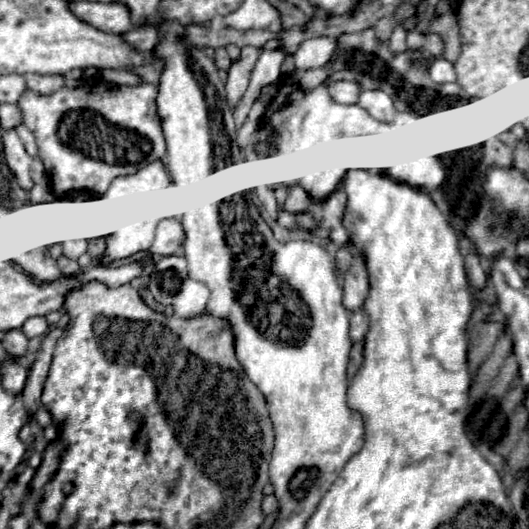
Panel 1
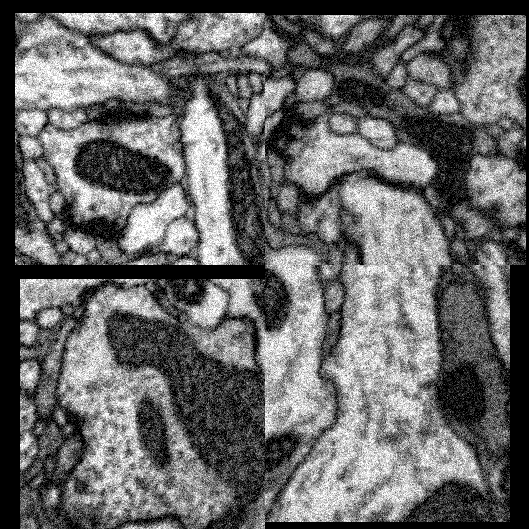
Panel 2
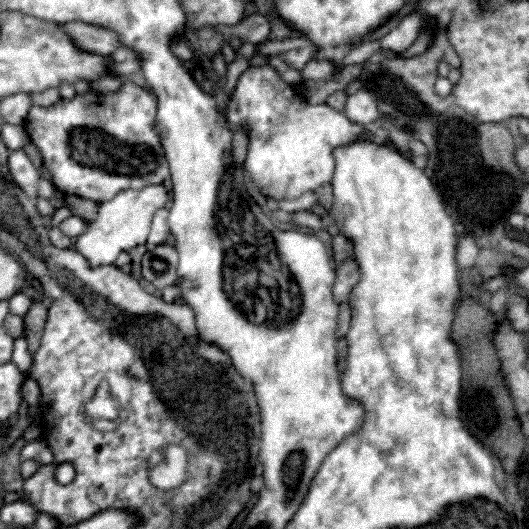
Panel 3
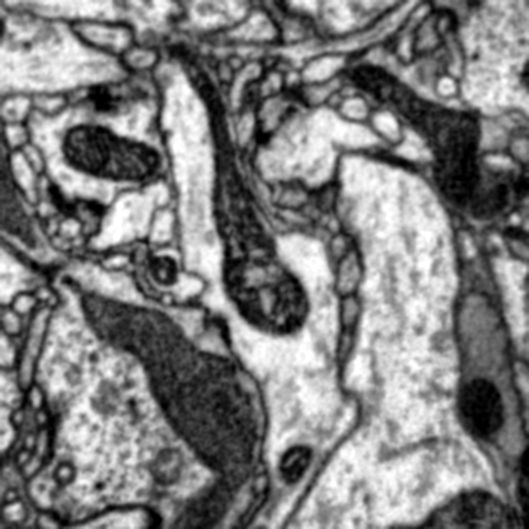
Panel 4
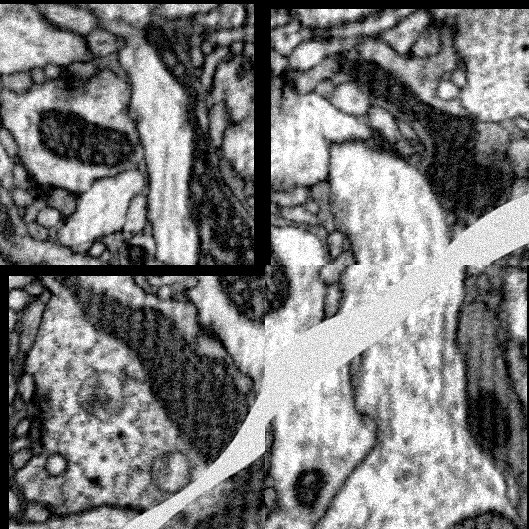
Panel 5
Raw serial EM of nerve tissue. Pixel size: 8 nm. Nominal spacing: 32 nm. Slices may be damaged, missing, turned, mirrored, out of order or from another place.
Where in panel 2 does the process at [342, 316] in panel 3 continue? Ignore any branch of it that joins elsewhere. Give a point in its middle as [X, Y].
[334, 296]

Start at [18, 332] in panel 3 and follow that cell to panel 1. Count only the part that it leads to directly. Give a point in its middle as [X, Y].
[16, 343]

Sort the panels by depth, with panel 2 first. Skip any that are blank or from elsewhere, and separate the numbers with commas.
2, 1, 4, 5, 3

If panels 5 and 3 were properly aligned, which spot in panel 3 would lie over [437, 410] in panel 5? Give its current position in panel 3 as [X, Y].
[428, 397]

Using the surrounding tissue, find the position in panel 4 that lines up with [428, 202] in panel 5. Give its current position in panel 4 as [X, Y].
[435, 209]

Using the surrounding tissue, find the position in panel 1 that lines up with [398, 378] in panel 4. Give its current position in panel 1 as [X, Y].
[405, 398]

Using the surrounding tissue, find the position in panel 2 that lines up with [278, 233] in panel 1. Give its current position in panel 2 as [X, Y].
[272, 238]

